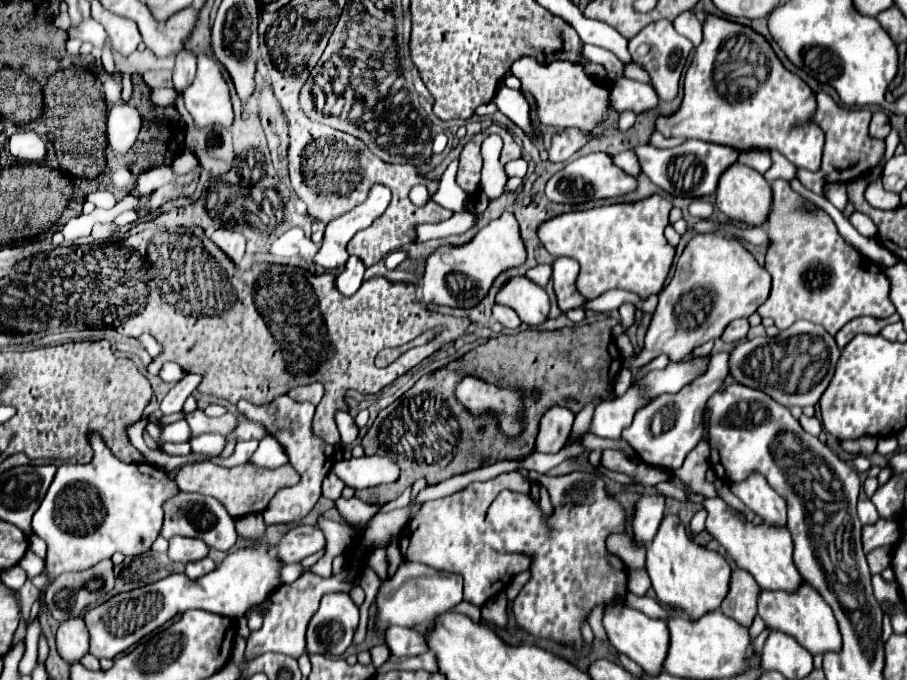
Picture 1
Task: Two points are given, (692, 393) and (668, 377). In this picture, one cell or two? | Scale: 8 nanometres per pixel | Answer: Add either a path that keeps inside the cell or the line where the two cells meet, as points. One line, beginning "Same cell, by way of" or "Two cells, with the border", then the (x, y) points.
Two cells, with the border (642, 407), (650, 403), (657, 396), (676, 394), (683, 386), (695, 380), (696, 377), (702, 376), (707, 371), (710, 358)

